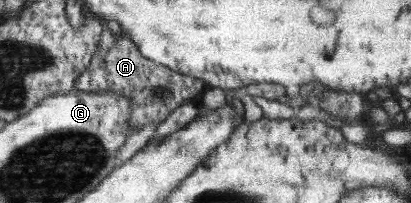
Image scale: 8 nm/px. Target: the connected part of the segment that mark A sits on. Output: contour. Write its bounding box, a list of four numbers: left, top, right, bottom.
[76,33,205,131]

